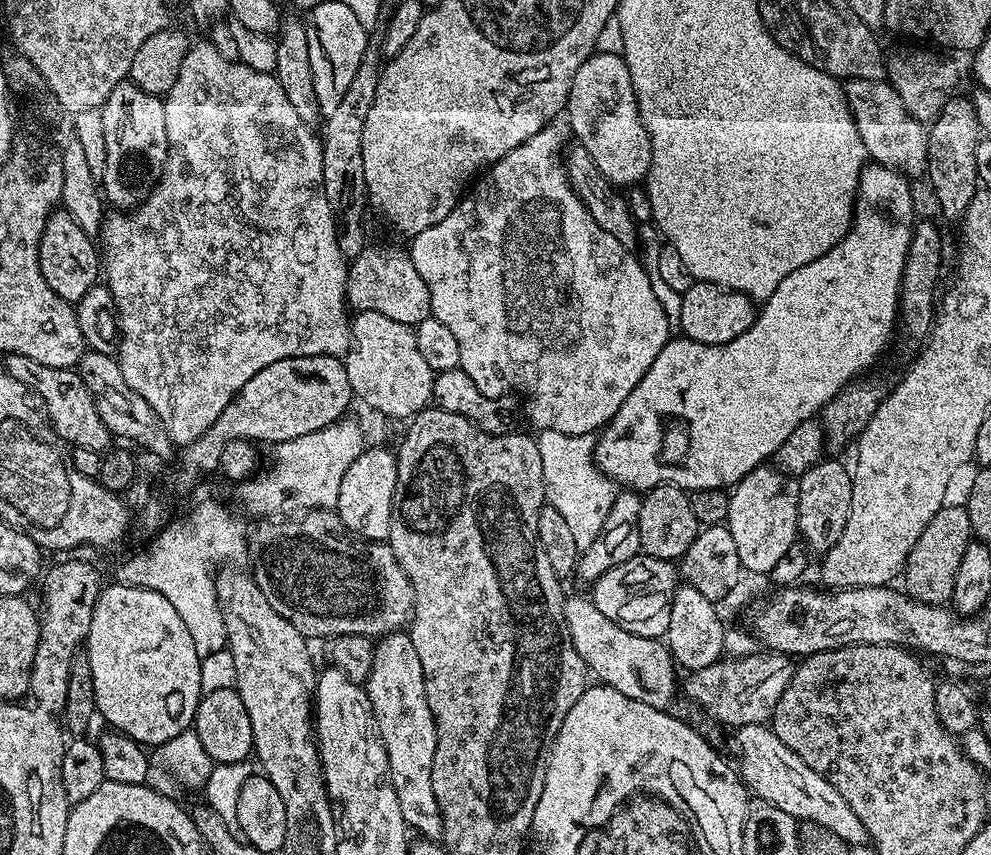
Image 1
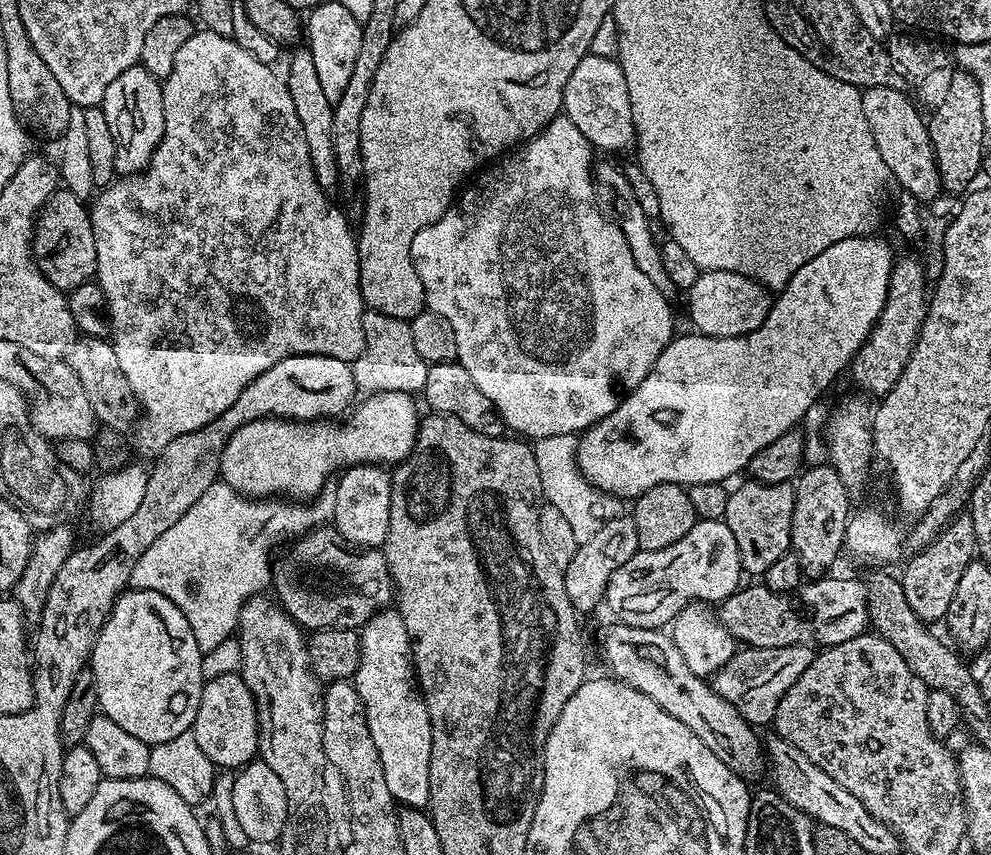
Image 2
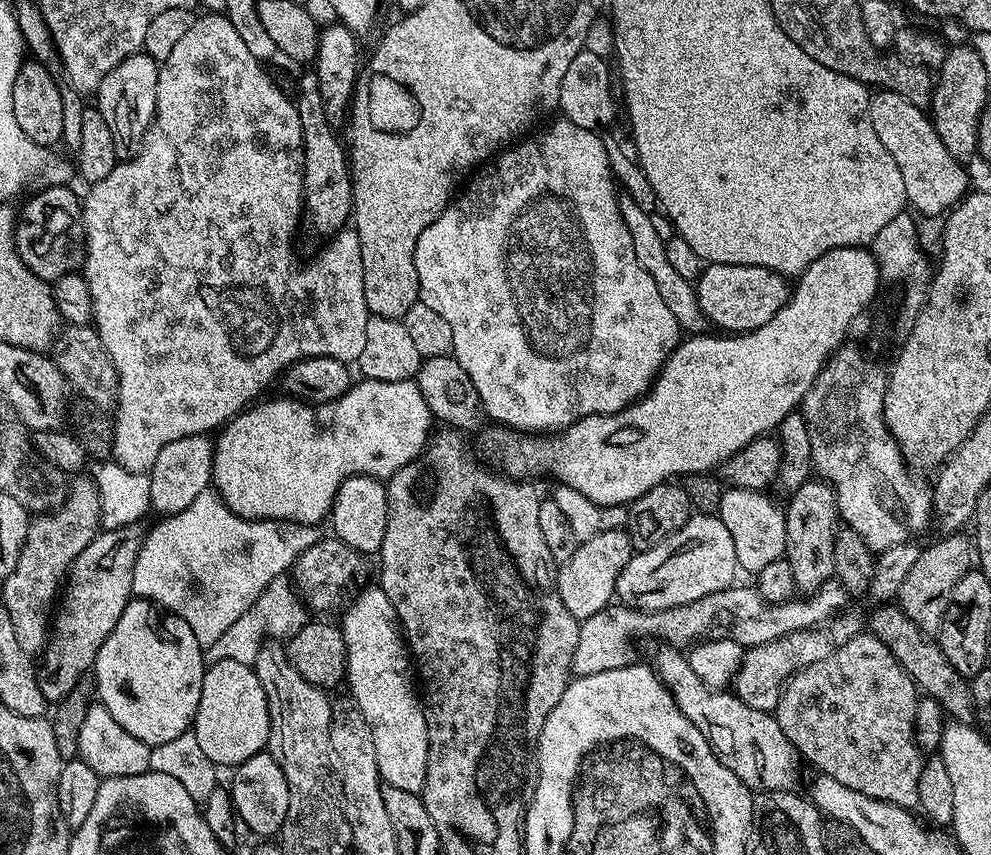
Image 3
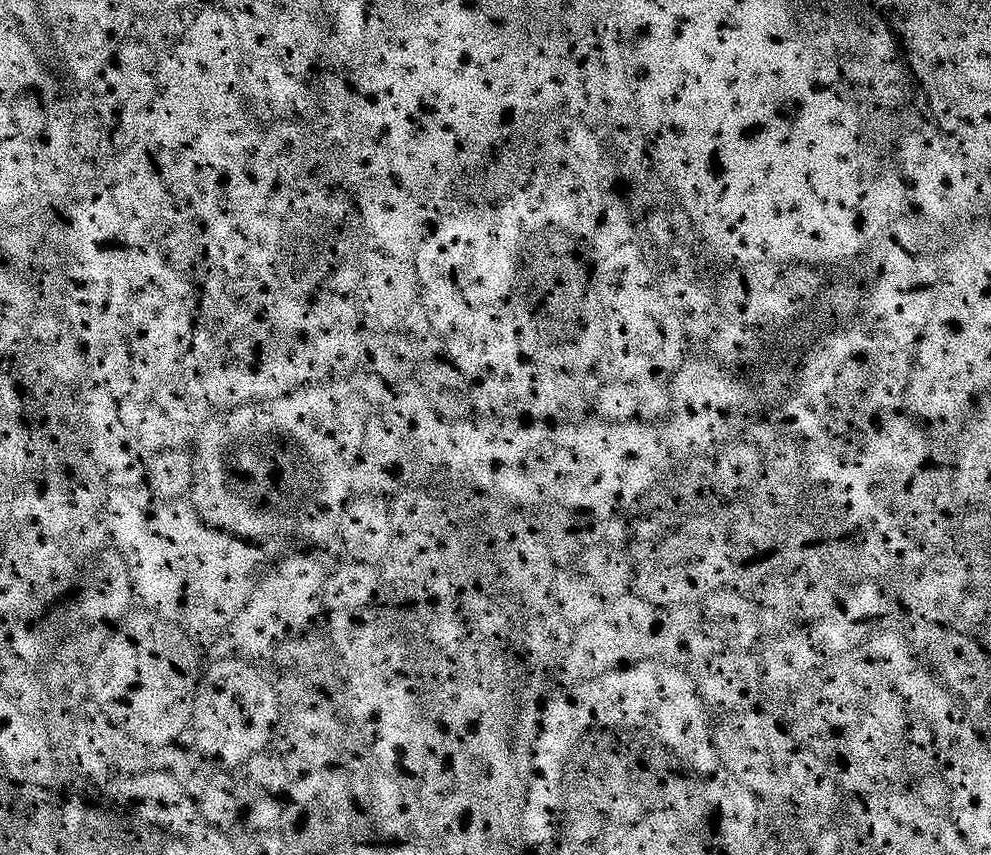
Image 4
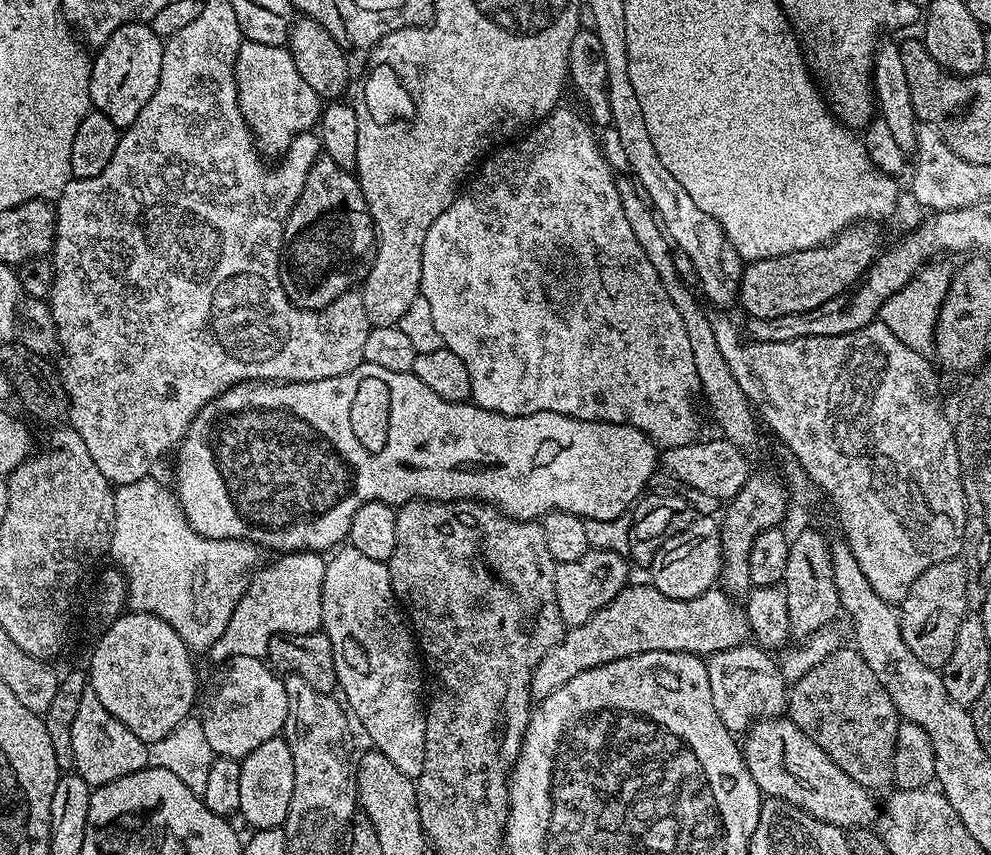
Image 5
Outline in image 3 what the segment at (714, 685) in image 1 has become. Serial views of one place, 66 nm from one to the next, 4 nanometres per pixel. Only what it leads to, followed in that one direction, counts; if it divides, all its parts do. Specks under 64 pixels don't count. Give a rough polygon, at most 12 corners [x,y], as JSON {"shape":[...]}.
{"shape":[[837,615],[747,649],[736,696],[775,713],[796,673],[822,662],[862,628]]}

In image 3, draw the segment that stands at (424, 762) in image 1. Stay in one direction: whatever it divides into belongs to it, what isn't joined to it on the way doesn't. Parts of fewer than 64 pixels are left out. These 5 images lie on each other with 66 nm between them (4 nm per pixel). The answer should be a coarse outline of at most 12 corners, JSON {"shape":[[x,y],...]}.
{"shape":[[362,588],[338,627],[380,779],[423,793],[424,705],[397,611]]}

